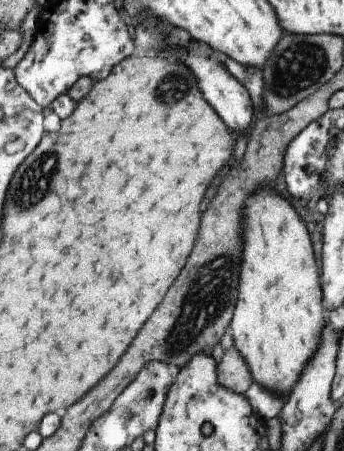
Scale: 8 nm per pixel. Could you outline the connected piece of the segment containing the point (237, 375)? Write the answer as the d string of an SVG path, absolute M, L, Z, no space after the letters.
M230 346L216 363L216 380L219 385L238 394L244 394L252 382L251 374L241 354Z

